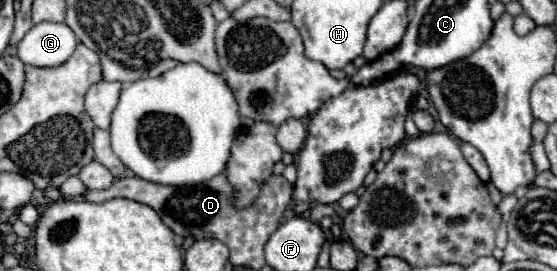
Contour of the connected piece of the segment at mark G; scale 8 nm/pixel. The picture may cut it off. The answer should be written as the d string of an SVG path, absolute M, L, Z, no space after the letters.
M43 21L33 25L31 31L17 45L17 55L23 63L35 67L55 67L65 63L75 51L77 37L65 23Z

